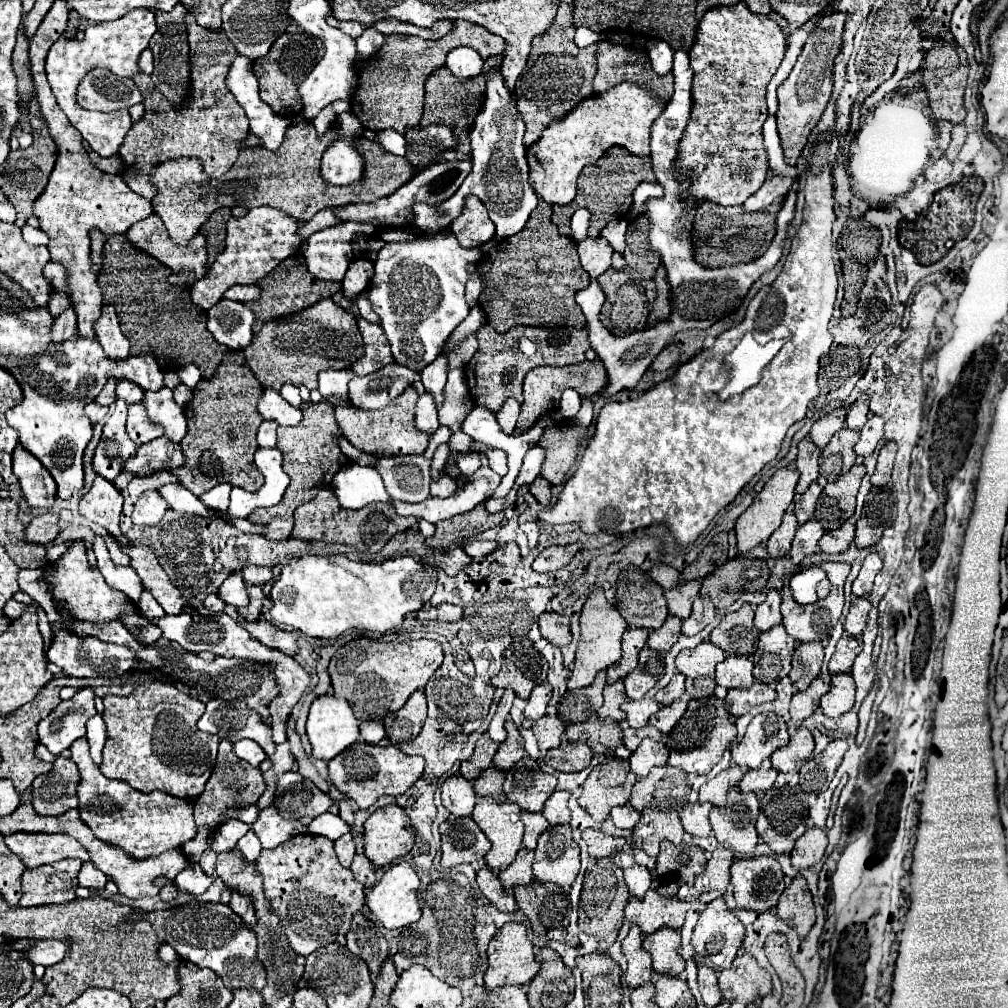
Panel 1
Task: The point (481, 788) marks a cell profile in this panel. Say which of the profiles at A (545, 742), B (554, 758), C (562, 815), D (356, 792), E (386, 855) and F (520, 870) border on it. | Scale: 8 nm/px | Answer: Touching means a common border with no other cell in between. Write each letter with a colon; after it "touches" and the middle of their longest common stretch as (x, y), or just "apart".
A: apart
B: apart
C: apart
D: apart
E: apart
F: apart

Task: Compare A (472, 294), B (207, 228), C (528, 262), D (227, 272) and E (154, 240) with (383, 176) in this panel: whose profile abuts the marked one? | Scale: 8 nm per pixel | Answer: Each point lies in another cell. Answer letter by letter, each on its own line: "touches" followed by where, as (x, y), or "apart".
A: apart
B: touches (211, 214)
C: apart
D: touches (278, 209)
E: touches (168, 231)

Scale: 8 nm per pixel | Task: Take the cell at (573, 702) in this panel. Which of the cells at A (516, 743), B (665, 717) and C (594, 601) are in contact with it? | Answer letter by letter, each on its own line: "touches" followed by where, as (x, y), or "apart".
A: apart
B: apart
C: touches (589, 684)

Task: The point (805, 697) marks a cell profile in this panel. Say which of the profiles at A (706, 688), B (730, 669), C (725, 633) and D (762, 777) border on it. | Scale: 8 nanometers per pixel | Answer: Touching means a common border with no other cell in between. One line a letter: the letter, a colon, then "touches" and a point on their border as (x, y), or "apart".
A: apart
B: apart
C: apart
D: apart

